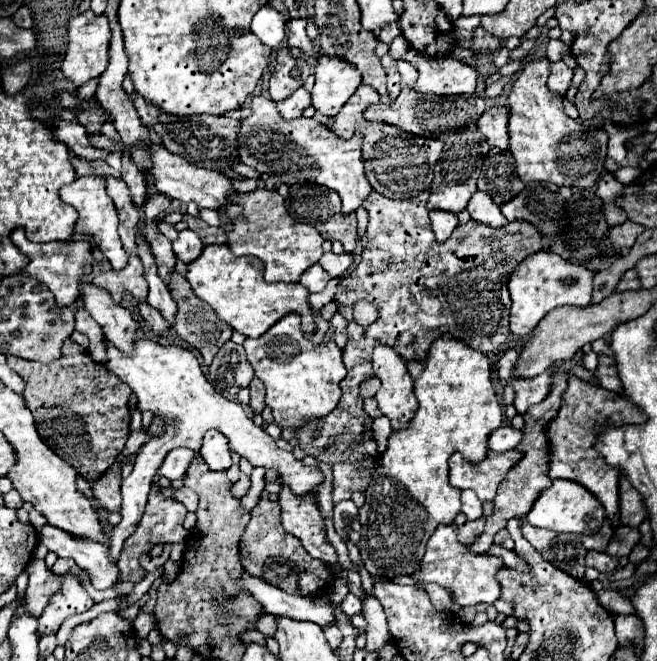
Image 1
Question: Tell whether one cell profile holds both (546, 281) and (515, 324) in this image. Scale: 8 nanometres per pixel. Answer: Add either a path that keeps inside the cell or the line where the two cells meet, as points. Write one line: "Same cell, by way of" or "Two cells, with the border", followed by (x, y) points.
Same cell, by way of (530, 299)

